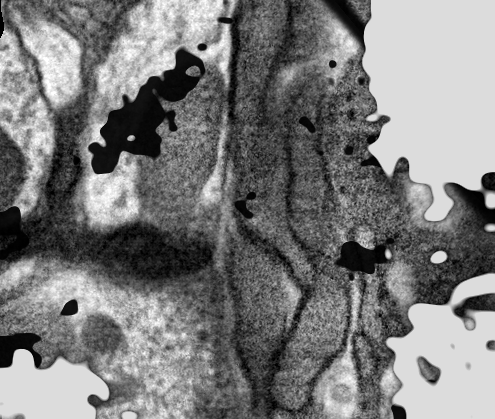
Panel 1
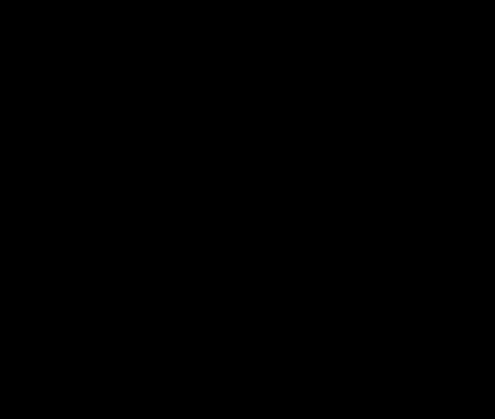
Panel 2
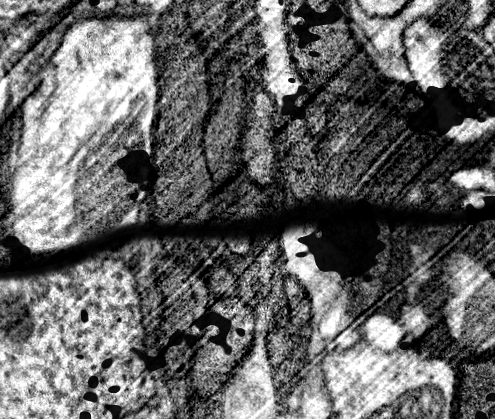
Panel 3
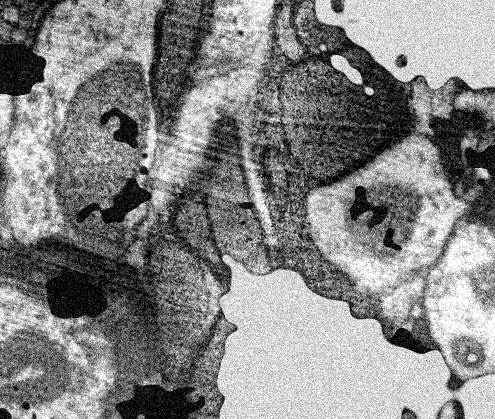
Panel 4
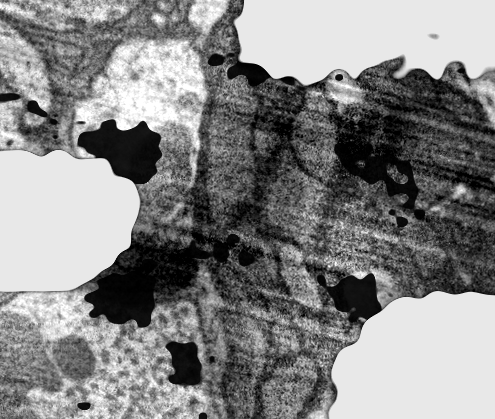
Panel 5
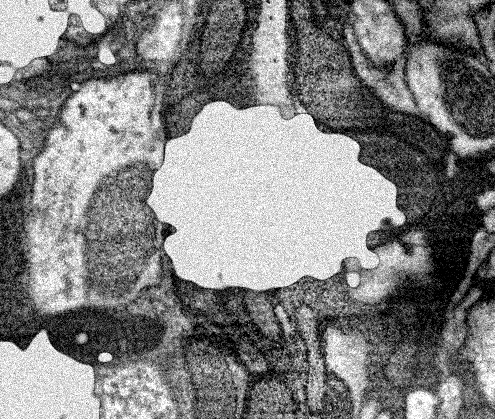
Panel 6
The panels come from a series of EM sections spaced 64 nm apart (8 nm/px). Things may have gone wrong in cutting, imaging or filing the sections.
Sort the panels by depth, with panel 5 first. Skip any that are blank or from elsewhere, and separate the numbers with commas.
5, 3, 6, 1, 4

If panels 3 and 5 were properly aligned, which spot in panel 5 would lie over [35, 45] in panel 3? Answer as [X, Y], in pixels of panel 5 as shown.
[85, 53]

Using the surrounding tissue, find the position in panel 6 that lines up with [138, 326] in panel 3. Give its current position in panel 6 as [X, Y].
[178, 416]

